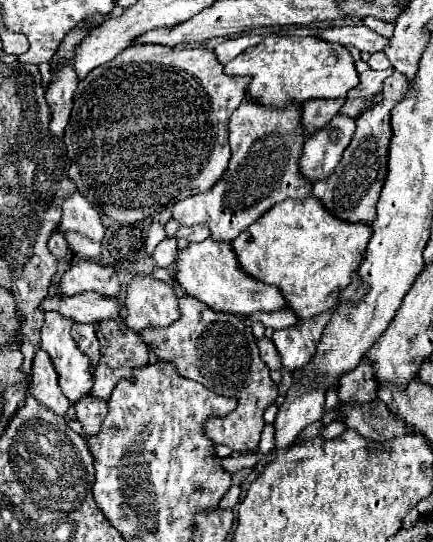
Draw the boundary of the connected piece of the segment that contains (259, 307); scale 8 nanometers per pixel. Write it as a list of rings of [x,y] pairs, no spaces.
[[[209,238],[199,244],[187,246],[187,250],[179,252],[177,256],[175,278],[189,296],[195,296],[213,310],[249,316],[255,312],[275,312],[287,308],[285,296],[275,286],[269,286],[241,270],[241,264],[233,254],[231,242],[217,242]]]

